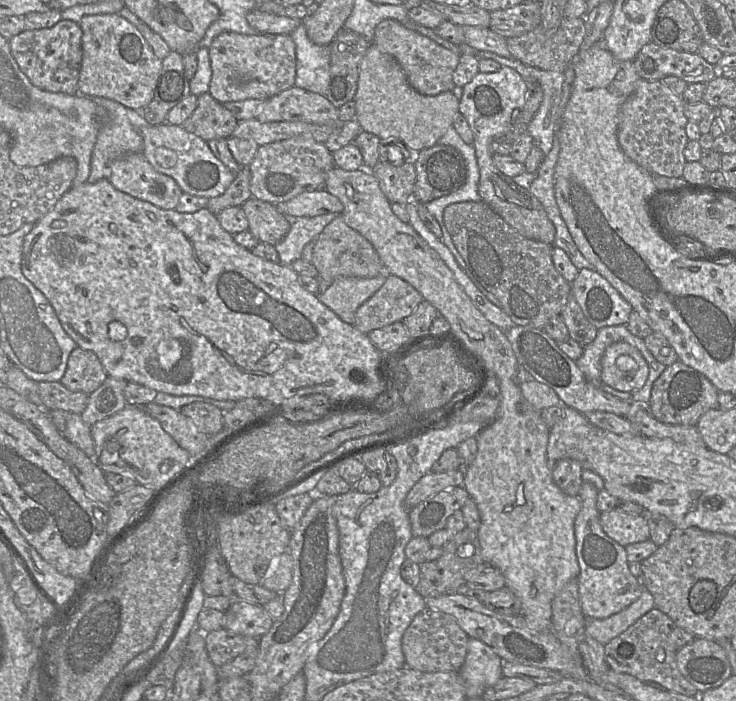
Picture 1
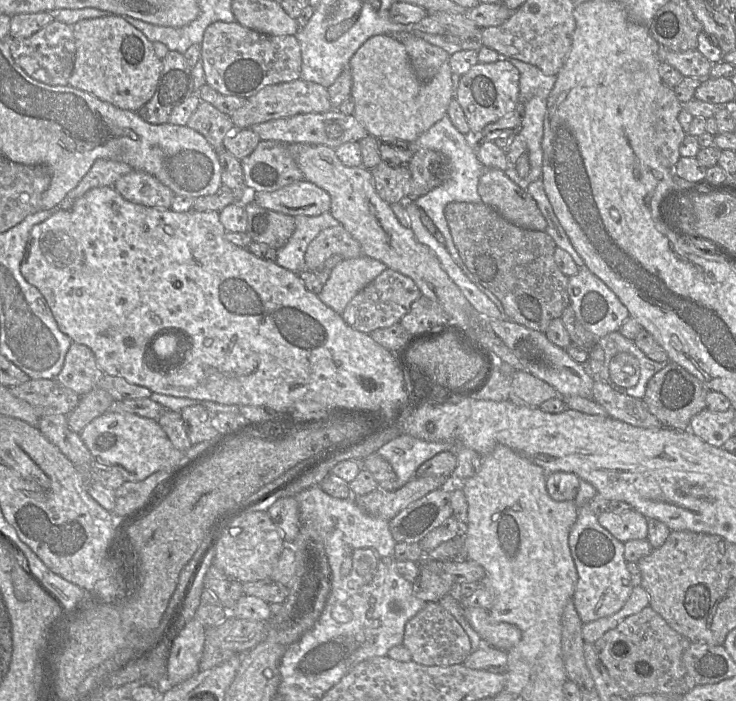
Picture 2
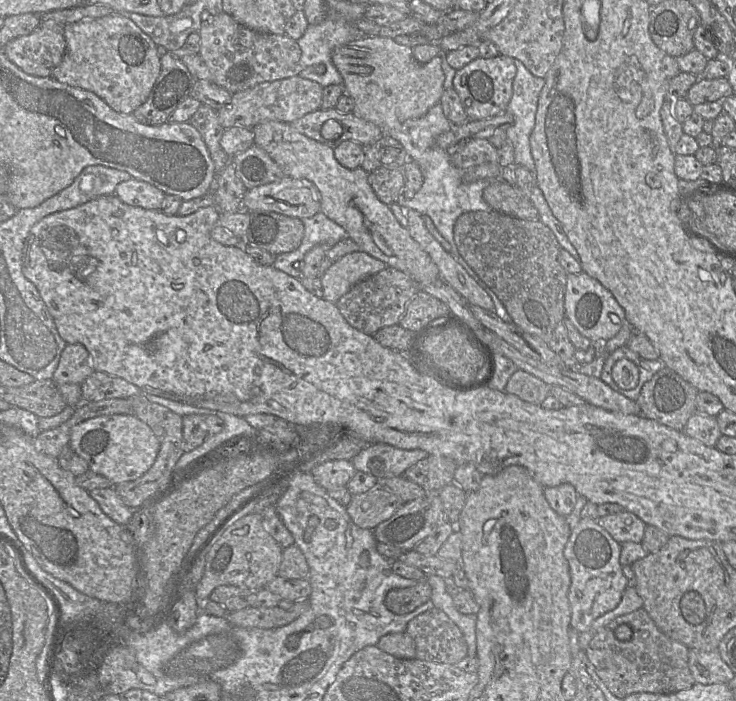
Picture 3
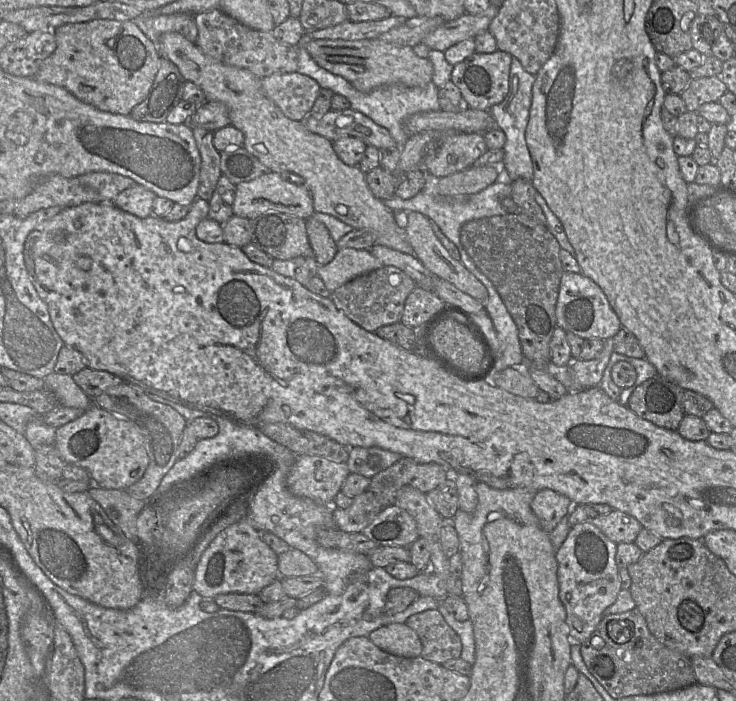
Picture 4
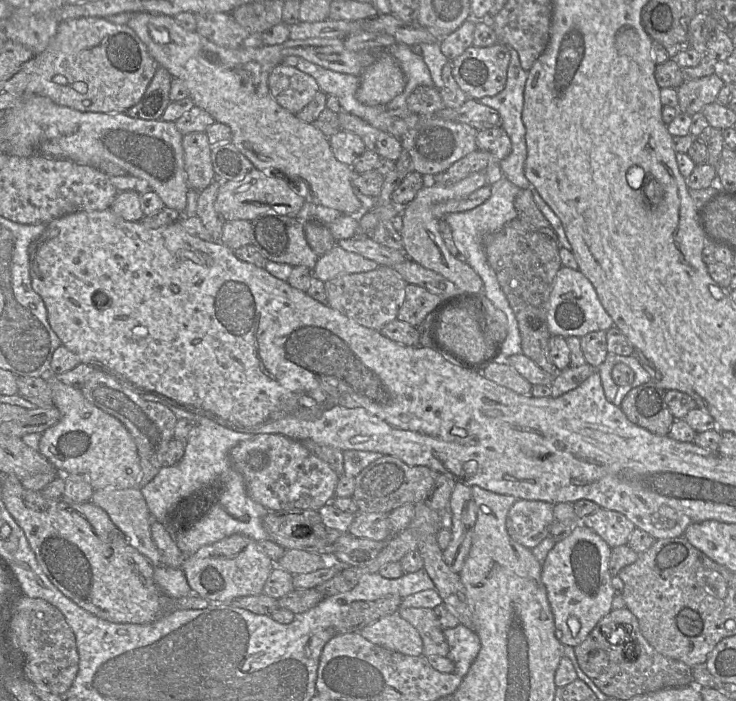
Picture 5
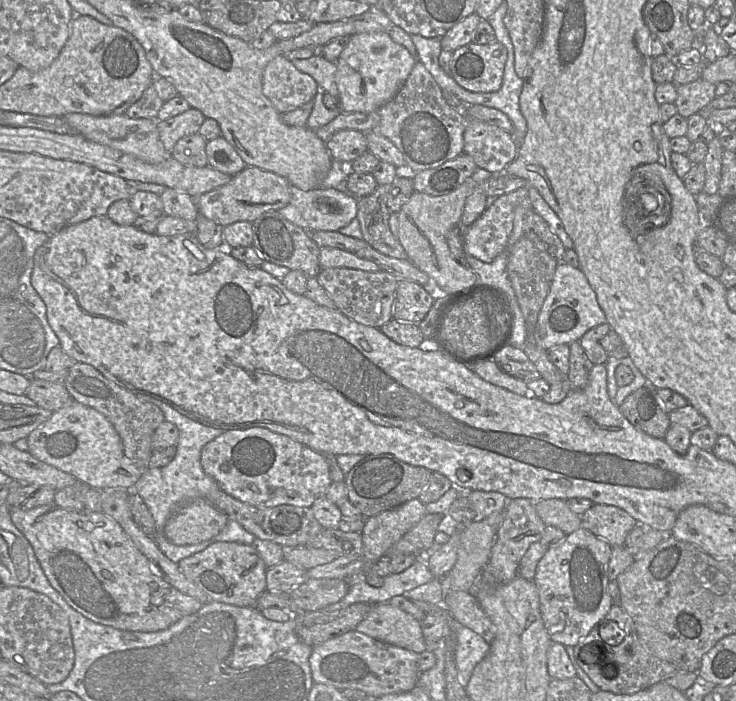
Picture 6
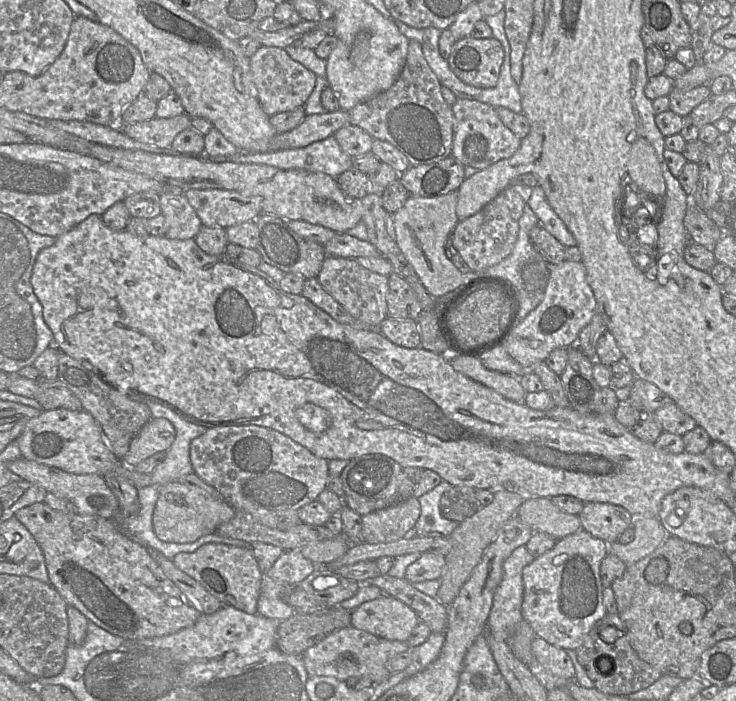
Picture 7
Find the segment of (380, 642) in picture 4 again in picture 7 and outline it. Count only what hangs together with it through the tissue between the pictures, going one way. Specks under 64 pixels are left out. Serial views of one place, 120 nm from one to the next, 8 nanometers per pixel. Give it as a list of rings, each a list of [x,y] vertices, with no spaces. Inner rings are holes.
[[[387,594],[351,612],[351,626],[387,640],[407,642],[420,622],[412,608]]]

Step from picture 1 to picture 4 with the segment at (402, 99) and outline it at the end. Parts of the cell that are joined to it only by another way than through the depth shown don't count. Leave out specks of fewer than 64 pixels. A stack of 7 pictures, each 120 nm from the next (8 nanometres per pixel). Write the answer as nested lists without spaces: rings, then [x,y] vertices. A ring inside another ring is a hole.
[[[377,38],[312,39],[305,43],[305,48],[319,66],[335,75],[342,76],[363,93],[389,84],[419,87],[432,82],[434,70],[432,62],[428,58],[417,56],[413,47],[410,46],[399,46]]]

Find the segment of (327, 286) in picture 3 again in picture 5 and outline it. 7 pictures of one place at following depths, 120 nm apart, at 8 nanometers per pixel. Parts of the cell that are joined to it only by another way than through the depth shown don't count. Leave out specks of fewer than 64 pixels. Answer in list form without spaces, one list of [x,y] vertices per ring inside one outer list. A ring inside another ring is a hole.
[[[336,244],[329,252],[318,258],[313,276],[325,283],[342,275],[372,271],[378,266],[375,261],[348,252]]]

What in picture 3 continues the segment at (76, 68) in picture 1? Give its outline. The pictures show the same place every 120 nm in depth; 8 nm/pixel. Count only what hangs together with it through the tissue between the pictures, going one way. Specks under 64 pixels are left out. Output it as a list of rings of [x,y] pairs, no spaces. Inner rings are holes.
[[[43,20],[32,33],[11,40],[3,50],[8,59],[25,73],[51,77],[66,51],[63,26]]]

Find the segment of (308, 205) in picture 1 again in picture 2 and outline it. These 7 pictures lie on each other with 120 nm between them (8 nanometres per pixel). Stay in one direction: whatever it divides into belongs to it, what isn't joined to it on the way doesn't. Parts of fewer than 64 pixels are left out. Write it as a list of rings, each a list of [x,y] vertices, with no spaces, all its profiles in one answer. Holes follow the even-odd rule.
[[[306,180],[273,192],[250,193],[249,198],[260,207],[292,217],[321,215],[329,212],[331,203],[326,191]]]

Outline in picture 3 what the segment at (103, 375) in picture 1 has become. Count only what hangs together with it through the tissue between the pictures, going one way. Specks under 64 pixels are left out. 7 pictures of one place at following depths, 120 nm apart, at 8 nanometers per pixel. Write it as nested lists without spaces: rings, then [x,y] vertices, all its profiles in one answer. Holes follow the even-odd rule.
[[[67,344],[61,353],[52,380],[56,384],[81,385],[94,371],[88,350],[82,344]]]

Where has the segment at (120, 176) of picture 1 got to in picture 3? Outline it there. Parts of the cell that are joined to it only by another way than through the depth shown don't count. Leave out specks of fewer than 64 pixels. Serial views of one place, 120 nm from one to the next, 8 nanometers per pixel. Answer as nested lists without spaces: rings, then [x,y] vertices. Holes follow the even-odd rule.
[[[132,177],[119,183],[114,195],[130,206],[160,210],[166,194],[155,186]]]

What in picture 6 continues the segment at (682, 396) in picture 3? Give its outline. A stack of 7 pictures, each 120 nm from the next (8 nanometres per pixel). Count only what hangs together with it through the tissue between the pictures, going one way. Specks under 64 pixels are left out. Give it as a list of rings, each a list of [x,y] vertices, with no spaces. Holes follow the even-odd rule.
[[[647,383],[629,394],[619,410],[634,427],[651,437],[662,439],[671,423],[657,389]]]

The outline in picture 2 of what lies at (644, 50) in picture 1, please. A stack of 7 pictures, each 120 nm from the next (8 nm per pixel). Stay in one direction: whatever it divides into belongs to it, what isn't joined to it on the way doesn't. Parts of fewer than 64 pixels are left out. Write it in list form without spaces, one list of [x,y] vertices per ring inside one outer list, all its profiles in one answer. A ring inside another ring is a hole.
[[[660,46],[659,59],[678,70],[684,77],[697,79],[710,78],[712,63],[697,49],[694,51],[672,52]]]

